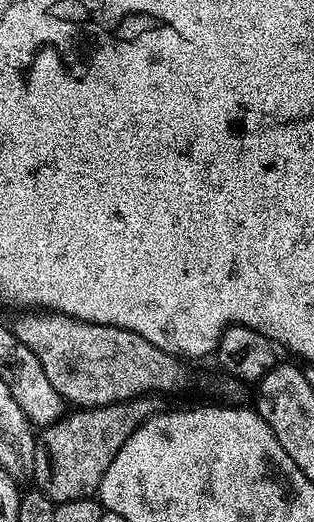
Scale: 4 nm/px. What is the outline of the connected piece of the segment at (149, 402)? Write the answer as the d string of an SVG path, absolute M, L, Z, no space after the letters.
M141 397L127 403L111 403L105 407L85 407L65 414L64 418L56 423L51 423L37 434L36 448L34 449L34 469L32 479L35 490L41 491L46 497L50 497L55 504L66 501L78 501L79 499L93 498L99 492L100 482L118 449L126 442L139 427L157 414L157 400L152 397Z

